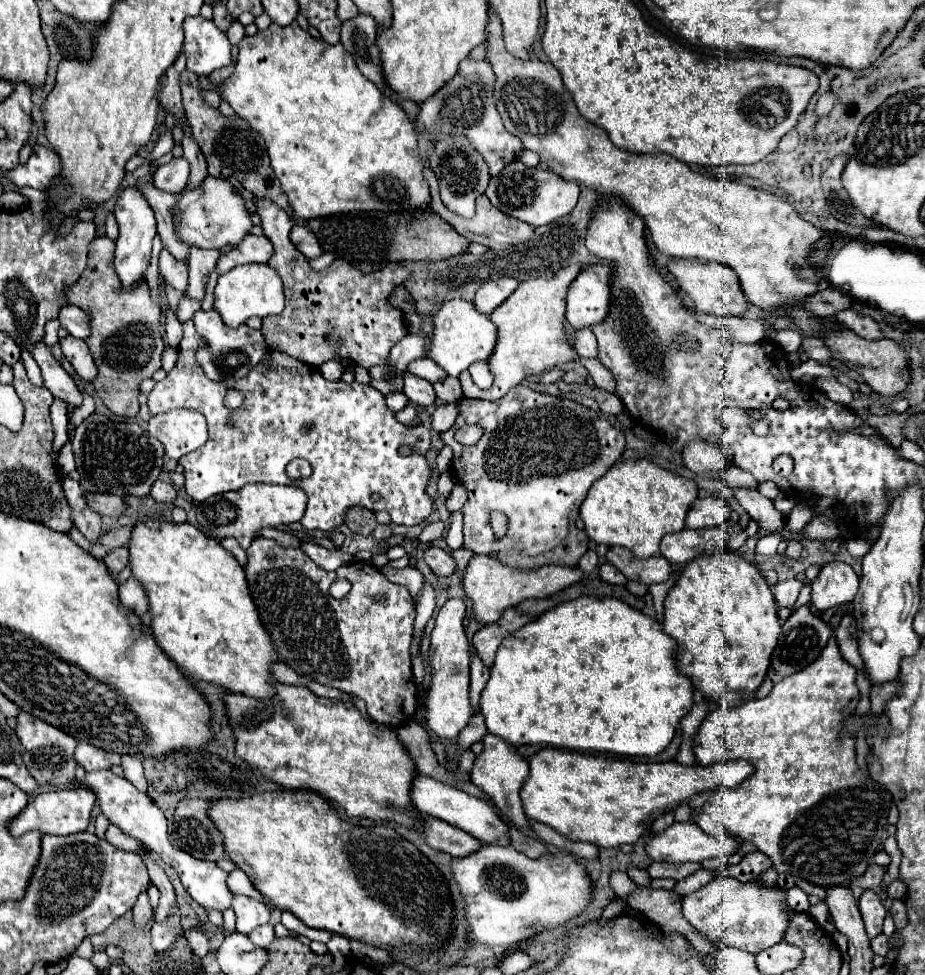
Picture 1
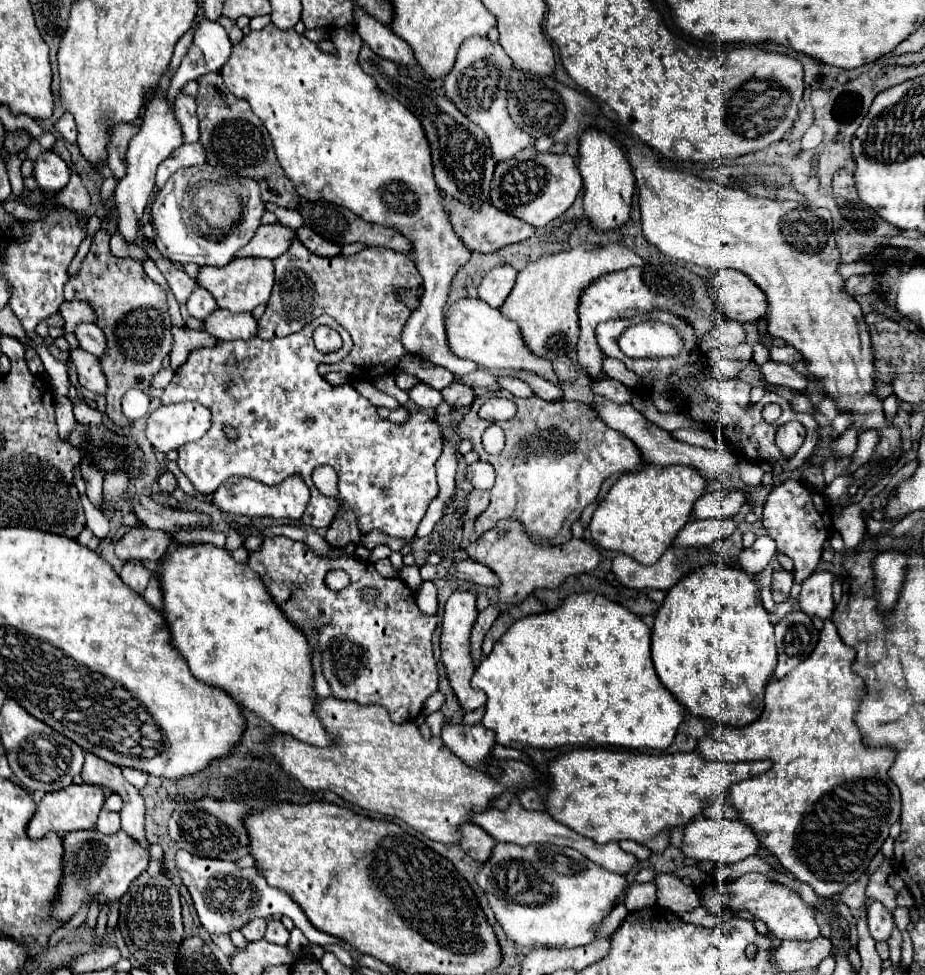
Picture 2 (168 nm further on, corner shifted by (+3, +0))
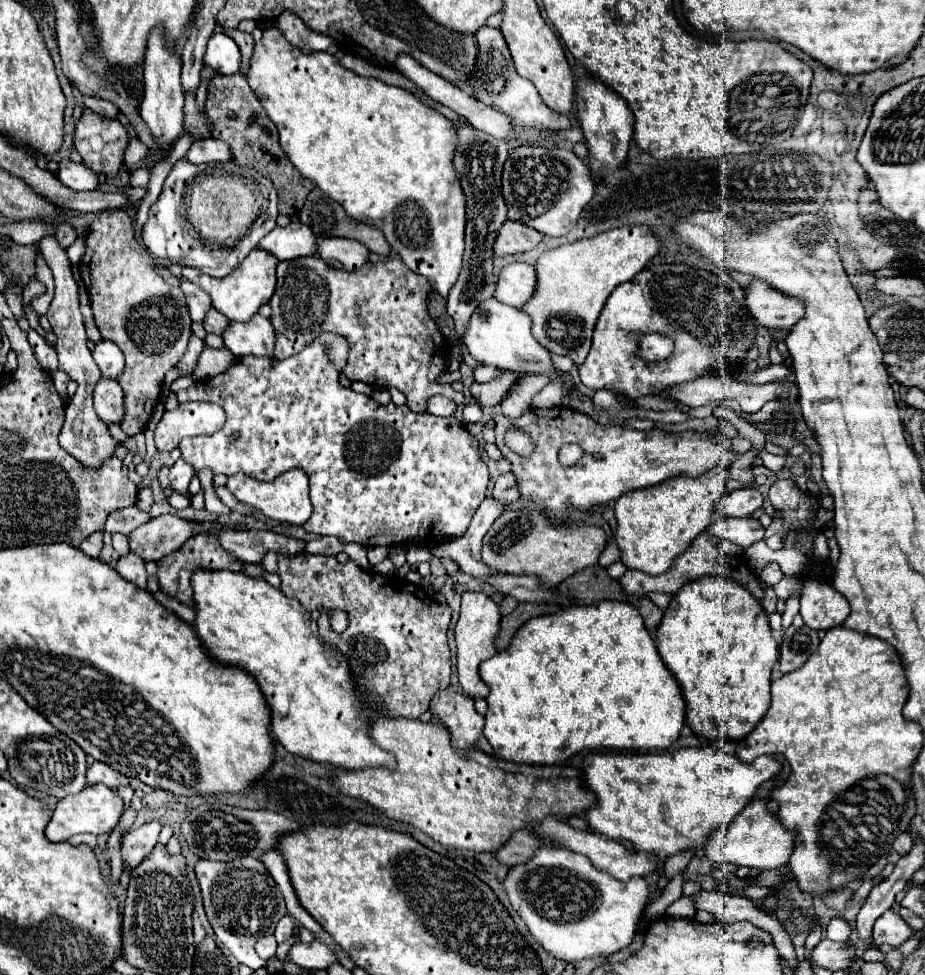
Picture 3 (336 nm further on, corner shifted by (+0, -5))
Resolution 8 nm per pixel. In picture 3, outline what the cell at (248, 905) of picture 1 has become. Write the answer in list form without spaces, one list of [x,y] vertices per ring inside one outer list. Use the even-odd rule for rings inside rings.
[[[266,935],[266,937],[262,937],[262,939],[256,943],[256,951],[258,951],[258,955],[264,957],[264,959],[274,957],[276,947],[278,947],[278,943],[276,943],[274,935]]]

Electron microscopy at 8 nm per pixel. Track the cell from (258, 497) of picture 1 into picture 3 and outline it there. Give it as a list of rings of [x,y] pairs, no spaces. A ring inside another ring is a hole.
[[[290,469],[288,473],[282,473],[274,481],[268,481],[268,483],[242,475],[242,473],[236,473],[236,475],[228,477],[226,487],[232,491],[232,495],[238,501],[258,509],[260,513],[264,513],[266,517],[270,517],[274,521],[282,521],[282,523],[290,523],[290,525],[304,525],[312,515],[312,503],[308,497],[308,477],[302,469]]]

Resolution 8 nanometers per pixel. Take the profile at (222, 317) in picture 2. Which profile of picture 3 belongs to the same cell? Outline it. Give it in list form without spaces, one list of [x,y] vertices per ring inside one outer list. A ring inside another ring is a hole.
[[[256,313],[246,323],[230,323],[226,333],[222,333],[222,339],[236,359],[242,359],[246,355],[272,357],[274,343],[276,343],[276,331],[270,319]]]

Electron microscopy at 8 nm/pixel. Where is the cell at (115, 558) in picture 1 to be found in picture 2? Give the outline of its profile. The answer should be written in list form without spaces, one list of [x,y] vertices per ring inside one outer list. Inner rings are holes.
[[[131,528],[119,542],[115,544],[115,556],[119,560],[159,560],[171,542],[169,532],[161,530],[139,530]]]

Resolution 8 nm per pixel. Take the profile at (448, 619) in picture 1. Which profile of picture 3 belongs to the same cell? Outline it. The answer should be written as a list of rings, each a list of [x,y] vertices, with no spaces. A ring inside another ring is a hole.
[[[468,591],[462,595],[462,611],[460,619],[456,623],[456,645],[458,645],[458,679],[460,685],[464,687],[464,693],[470,697],[486,697],[488,695],[488,685],[482,681],[478,673],[478,665],[482,659],[492,657],[496,649],[496,637],[500,631],[500,605],[494,603],[486,593],[482,591]]]

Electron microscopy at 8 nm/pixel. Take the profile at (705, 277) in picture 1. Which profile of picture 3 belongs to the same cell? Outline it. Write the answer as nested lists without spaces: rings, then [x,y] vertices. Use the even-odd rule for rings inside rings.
[[[766,281],[746,287],[746,303],[758,325],[768,329],[790,329],[804,317],[804,303],[780,293]]]

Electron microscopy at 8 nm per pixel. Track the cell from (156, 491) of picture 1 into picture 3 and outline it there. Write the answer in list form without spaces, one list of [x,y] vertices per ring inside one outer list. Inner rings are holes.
[[[182,457],[170,469],[170,485],[174,491],[178,491],[182,495],[190,493],[188,485],[190,485],[192,477],[194,477],[194,467],[188,461],[184,461]]]

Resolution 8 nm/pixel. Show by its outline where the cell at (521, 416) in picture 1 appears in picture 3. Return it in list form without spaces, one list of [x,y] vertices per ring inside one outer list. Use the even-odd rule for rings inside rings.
[[[552,407],[552,409],[528,409],[520,419],[496,417],[496,445],[512,461],[514,473],[518,477],[518,489],[524,499],[530,499],[546,509],[554,517],[566,517],[568,503],[576,509],[588,509],[594,505],[604,505],[618,499],[626,491],[640,487],[658,485],[670,477],[686,475],[698,477],[710,469],[726,467],[734,459],[732,441],[718,431],[682,431],[666,433],[660,429],[652,431],[634,431],[620,425],[600,425],[592,417],[578,413],[570,407]],[[508,429],[520,429],[528,433],[536,447],[532,455],[520,457],[512,453],[504,443]],[[564,443],[578,443],[584,451],[582,459],[574,467],[560,467],[558,449]]]

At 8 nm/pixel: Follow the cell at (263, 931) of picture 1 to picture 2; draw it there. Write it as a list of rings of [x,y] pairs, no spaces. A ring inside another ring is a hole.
[[[269,918],[267,930],[265,930],[265,940],[267,940],[267,942],[273,942],[273,944],[287,944],[289,932],[287,932],[285,926],[279,922],[279,918]]]

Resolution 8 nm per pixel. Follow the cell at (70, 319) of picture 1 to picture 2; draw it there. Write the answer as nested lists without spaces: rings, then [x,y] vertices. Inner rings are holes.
[[[81,322],[75,326],[75,336],[79,340],[79,346],[95,356],[103,356],[105,352],[105,336],[97,324]]]

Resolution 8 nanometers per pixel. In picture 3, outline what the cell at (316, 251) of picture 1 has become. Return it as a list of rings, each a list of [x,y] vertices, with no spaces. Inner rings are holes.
[[[320,239],[318,255],[334,269],[356,271],[368,263],[370,249],[354,239]]]

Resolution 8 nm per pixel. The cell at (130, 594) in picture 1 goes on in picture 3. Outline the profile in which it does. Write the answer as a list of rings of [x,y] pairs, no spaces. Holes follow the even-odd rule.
[[[128,553],[128,555],[120,557],[120,559],[118,559],[118,565],[116,565],[116,571],[118,571],[124,579],[132,581],[134,585],[146,589],[148,573],[146,573],[146,569],[144,569],[144,559],[142,559],[142,557],[138,557],[138,555],[134,555],[134,553]]]

